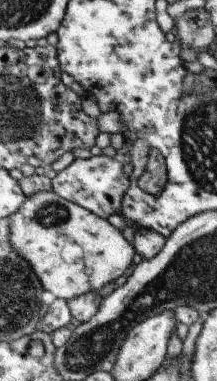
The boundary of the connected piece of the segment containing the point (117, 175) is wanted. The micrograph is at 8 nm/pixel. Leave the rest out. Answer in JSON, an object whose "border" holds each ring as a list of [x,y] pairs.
{"border":[[[104,154],[92,155],[87,159],[75,159],[70,166],[57,173],[53,178],[53,191],[55,193],[58,193],[62,198],[69,199],[70,202],[81,204],[86,207],[86,210],[92,211],[103,219],[110,218],[112,214],[121,214],[125,194],[128,192],[130,185],[131,175],[124,172],[122,162]]]}

